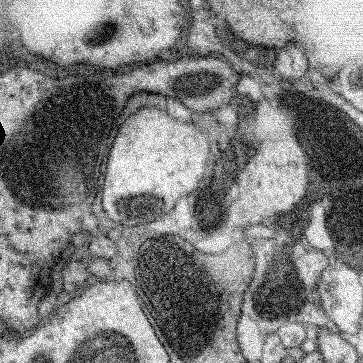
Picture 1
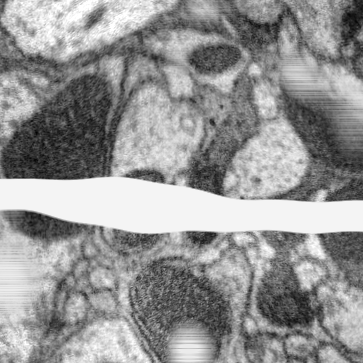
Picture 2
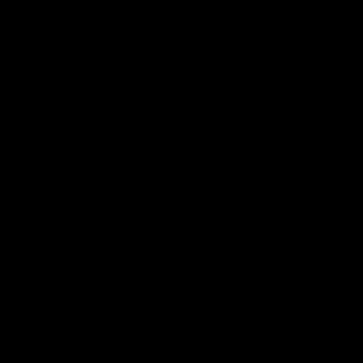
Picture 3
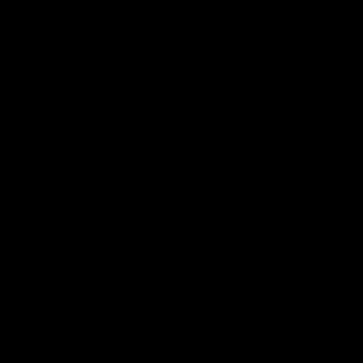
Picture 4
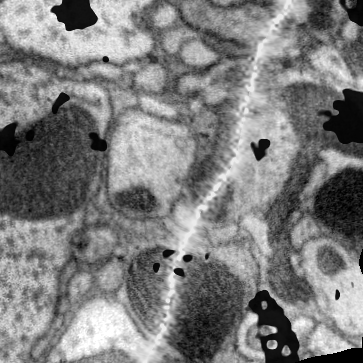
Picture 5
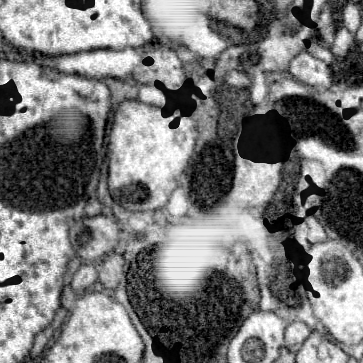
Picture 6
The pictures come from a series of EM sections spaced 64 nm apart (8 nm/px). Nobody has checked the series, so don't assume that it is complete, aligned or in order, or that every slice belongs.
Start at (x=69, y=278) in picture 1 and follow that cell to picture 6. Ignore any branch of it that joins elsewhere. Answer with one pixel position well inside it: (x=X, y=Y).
(x=86, y=276)

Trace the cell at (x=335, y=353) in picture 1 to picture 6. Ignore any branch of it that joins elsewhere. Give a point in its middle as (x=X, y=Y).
(x=318, y=357)

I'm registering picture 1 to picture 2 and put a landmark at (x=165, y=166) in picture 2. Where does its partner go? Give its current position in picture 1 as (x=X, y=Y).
(x=164, y=187)

